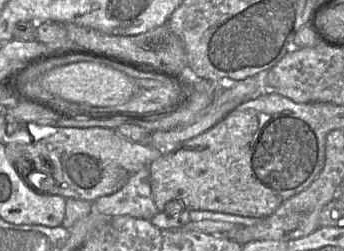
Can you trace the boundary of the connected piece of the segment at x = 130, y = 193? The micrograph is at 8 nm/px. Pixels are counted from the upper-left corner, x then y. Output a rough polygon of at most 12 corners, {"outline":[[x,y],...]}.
{"outline":[[149,169],[96,199],[108,216],[151,220],[158,209]]}

